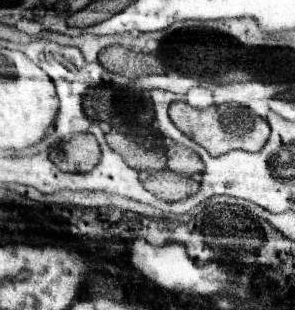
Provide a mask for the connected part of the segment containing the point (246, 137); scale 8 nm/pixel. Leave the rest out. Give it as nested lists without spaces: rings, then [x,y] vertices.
[[[172,102],[170,104],[170,118],[186,136],[190,136],[194,142],[204,146],[212,156],[222,156],[234,148],[240,148],[246,152],[258,152],[270,136],[270,126],[264,118],[256,116],[248,108],[232,106],[232,104],[210,106],[210,108],[198,110],[186,102]]]

